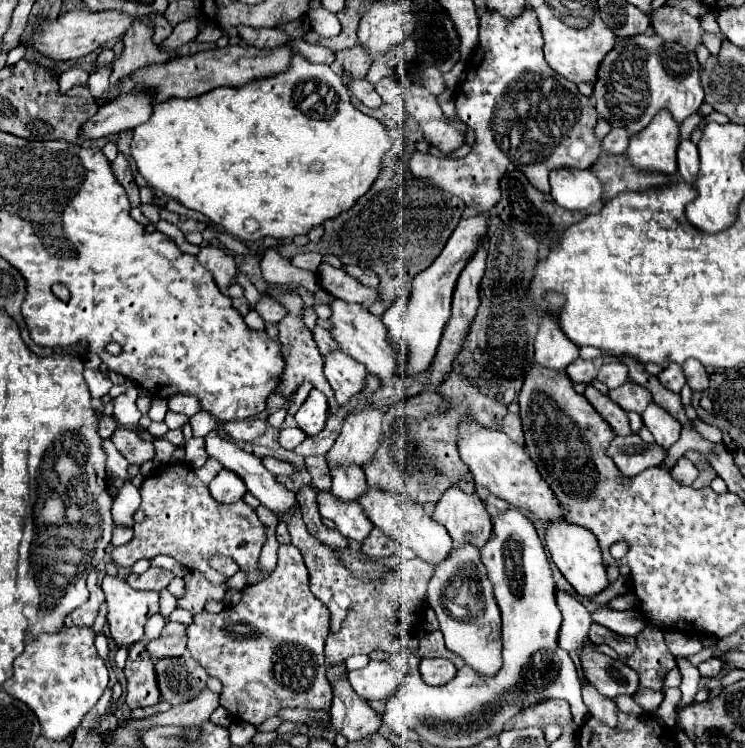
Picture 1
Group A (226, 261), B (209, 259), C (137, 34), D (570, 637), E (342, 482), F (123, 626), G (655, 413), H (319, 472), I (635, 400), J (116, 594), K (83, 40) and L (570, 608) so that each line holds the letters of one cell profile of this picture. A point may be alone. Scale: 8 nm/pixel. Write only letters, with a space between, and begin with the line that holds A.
A B
C
D L
E
F J
G
H
I
K

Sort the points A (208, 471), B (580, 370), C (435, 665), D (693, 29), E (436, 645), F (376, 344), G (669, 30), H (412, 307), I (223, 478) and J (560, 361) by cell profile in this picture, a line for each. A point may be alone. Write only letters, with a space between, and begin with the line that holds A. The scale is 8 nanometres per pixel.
A
B
C
D G
E
F
H
I
J

